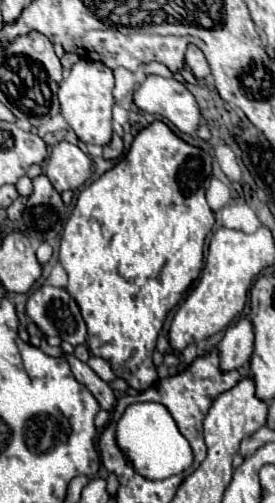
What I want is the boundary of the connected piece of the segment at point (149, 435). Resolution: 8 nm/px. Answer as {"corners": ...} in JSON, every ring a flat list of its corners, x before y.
{"corners":[[138,402,126,408,124,418,118,426,118,442,130,462,134,462,136,472,150,480,164,480,174,474,184,472,192,464,192,448,188,440,180,434,172,416,162,404]]}

